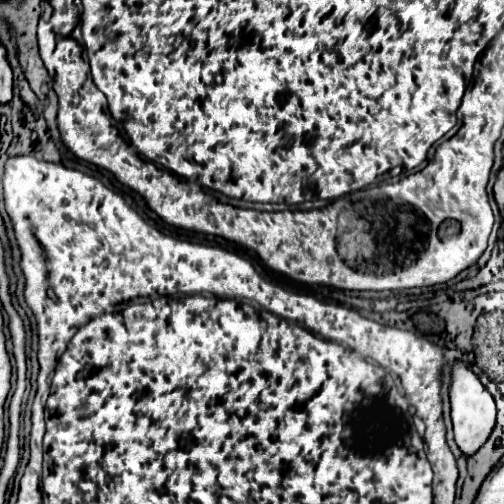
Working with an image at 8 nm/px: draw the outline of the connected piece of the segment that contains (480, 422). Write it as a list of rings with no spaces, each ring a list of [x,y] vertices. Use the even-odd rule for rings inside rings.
[[[460,360],[450,366],[450,404],[452,404],[452,422],[454,422],[454,438],[460,450],[470,456],[476,452],[484,440],[488,440],[494,424],[496,424],[496,406],[492,394],[482,386],[478,376]]]

